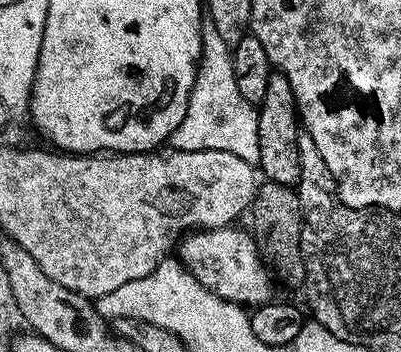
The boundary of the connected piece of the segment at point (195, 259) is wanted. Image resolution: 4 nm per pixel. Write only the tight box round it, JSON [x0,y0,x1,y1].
[176,225,275,305]

